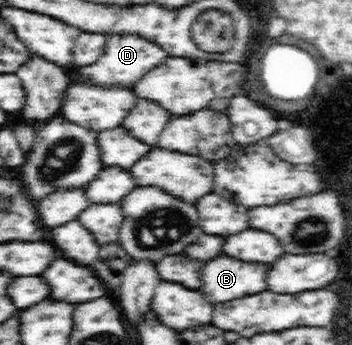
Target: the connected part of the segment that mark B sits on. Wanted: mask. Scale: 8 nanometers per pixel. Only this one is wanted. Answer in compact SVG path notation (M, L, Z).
M216 257L202 271L202 293L213 304L226 303L268 290L270 263L238 261L235 257Z

